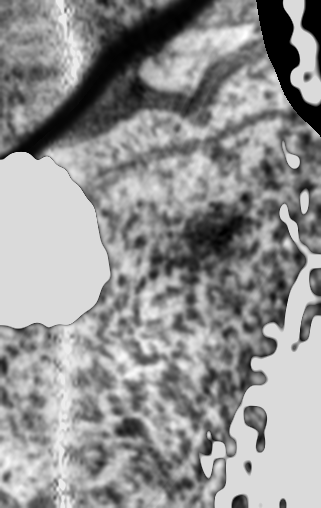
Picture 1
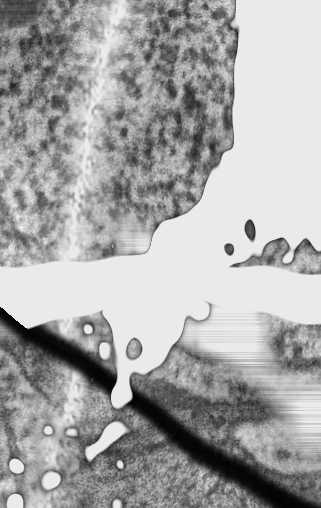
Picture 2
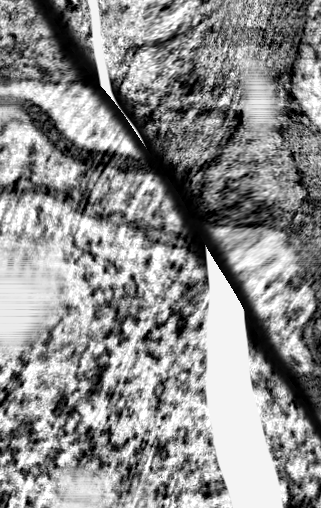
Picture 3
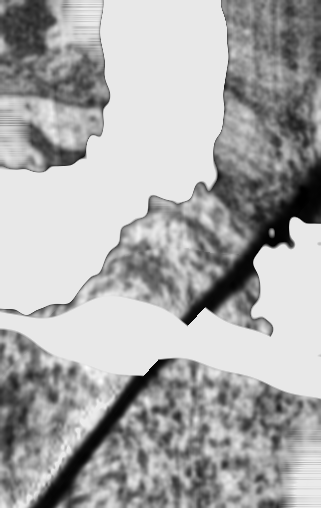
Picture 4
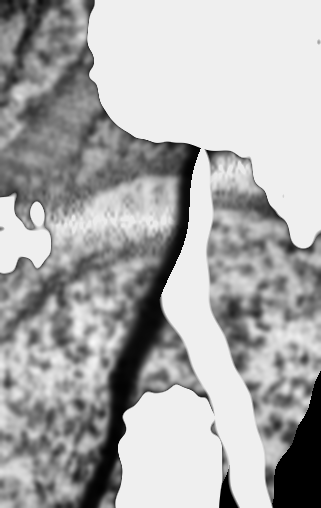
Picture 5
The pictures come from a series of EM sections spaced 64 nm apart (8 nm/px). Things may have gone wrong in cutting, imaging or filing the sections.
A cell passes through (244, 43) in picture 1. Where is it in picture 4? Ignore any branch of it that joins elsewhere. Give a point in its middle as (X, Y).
(71, 129)

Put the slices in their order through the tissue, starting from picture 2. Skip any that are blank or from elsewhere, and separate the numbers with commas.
2, 1, 4, 3, 5

